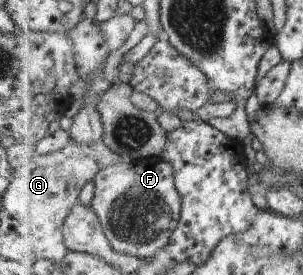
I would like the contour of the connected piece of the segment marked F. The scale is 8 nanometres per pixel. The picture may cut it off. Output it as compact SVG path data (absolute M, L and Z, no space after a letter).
M159 156L115 163L97 173L91 201L112 247L124 255L149 259L171 240L182 211L174 166Z

